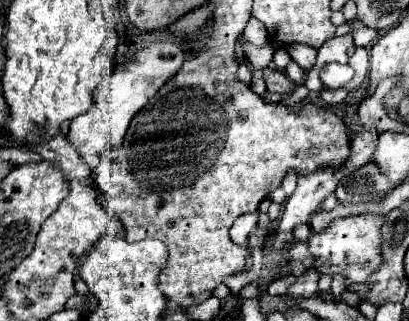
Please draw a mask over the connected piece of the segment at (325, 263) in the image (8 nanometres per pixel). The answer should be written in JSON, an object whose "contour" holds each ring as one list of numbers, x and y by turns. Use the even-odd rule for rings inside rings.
{"contour":[[369,212,361,214,351,214,345,218,333,218,331,224,321,232,321,234,311,234,307,240,309,244,309,254,313,256,313,268,319,270,321,274,343,274,351,282,365,282,375,270,381,266,381,226,385,218,365,218,371,216]]}

